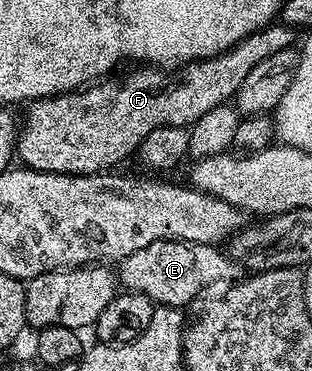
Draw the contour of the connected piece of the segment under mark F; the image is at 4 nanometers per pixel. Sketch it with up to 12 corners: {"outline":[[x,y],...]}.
{"outline":[[295,31],[29,103],[21,165],[113,171],[156,128],[227,105]]}

